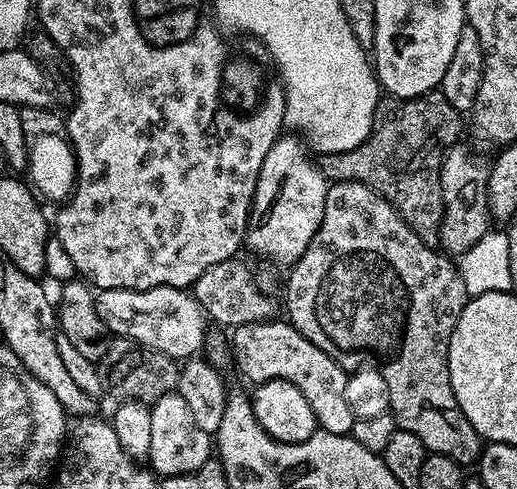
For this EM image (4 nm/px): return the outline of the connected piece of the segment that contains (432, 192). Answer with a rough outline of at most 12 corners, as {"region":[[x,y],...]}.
{"region":[[438,90],[381,99],[354,150],[319,157],[436,248],[462,114]]}

